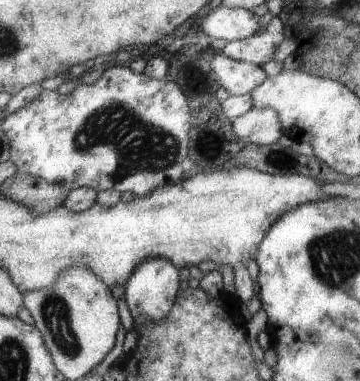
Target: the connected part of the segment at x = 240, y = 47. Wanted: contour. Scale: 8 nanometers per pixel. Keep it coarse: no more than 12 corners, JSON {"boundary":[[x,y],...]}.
{"boundary":[[284,16],[264,31],[229,41],[226,57],[261,66],[287,40]]}

